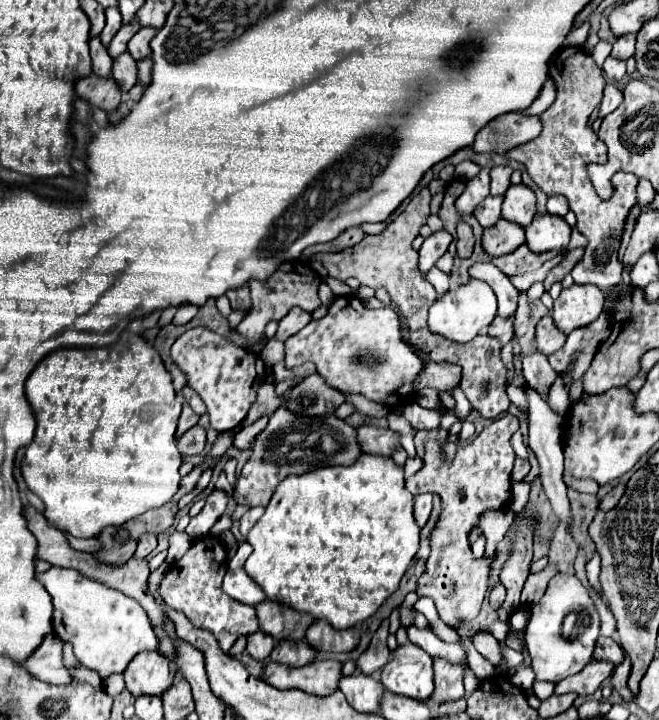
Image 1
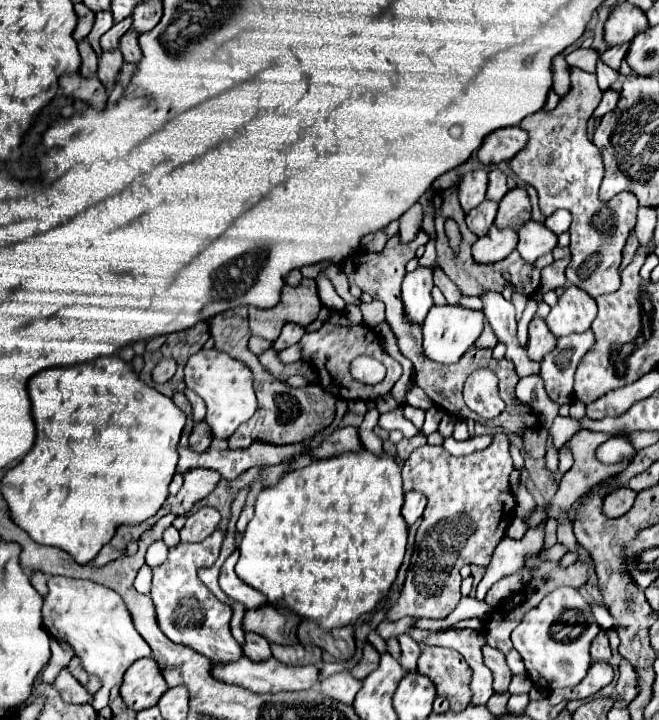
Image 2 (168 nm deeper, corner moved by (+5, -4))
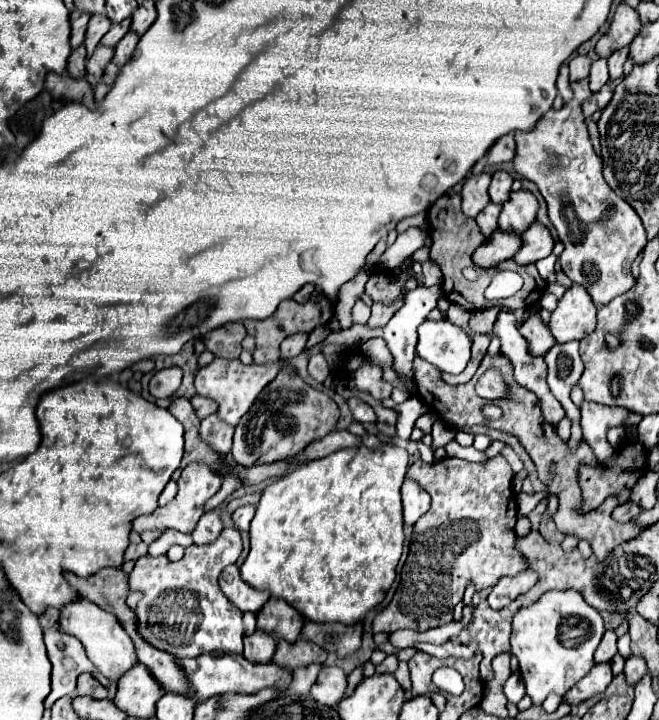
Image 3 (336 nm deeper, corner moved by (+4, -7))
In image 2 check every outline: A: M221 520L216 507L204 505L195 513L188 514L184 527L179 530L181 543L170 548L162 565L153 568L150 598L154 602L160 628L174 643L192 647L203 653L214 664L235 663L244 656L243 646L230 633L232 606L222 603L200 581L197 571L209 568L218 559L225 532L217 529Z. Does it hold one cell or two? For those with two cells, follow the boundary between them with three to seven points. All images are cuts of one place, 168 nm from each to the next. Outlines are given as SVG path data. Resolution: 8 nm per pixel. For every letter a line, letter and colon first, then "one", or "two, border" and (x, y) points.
A: two, border (216, 527), (210, 534), (199, 541), (181, 542)

